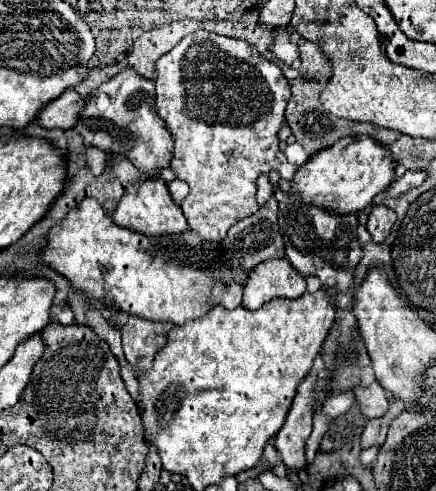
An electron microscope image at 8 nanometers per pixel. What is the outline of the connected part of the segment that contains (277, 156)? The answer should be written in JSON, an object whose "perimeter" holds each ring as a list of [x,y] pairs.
{"perimeter":[[[197,30],[189,36],[185,36],[171,52],[163,54],[157,62],[155,62],[155,88],[157,88],[157,116],[165,122],[167,130],[171,132],[171,138],[173,138],[173,156],[171,156],[171,170],[175,172],[177,178],[185,180],[191,190],[187,194],[187,198],[181,202],[181,210],[189,222],[189,228],[193,232],[197,232],[201,236],[201,240],[207,240],[207,242],[221,242],[223,236],[227,234],[227,230],[237,224],[241,218],[247,218],[251,214],[255,214],[259,210],[259,204],[255,200],[255,180],[259,174],[267,174],[269,170],[277,168],[281,178],[291,181],[294,178],[297,167],[287,162],[285,154],[279,150],[279,138],[277,138],[277,132],[279,128],[283,126],[283,120],[285,120],[285,106],[287,106],[287,100],[291,96],[291,90],[289,90],[289,84],[281,72],[281,68],[275,64],[275,62],[269,62],[265,60],[255,46],[251,46],[247,40],[237,40],[237,38],[227,38],[227,36],[219,36],[219,34],[213,34],[213,32],[207,32],[207,30]]]}

